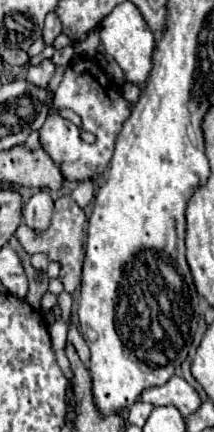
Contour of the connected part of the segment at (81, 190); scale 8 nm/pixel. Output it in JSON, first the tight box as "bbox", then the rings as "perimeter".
{"bbox":[70,179,94,207],"perimeter":[[[86,179],[82,183],[76,185],[76,189],[70,193],[70,197],[80,205],[80,207],[86,207],[92,197],[94,197],[94,181],[92,179]]]}

